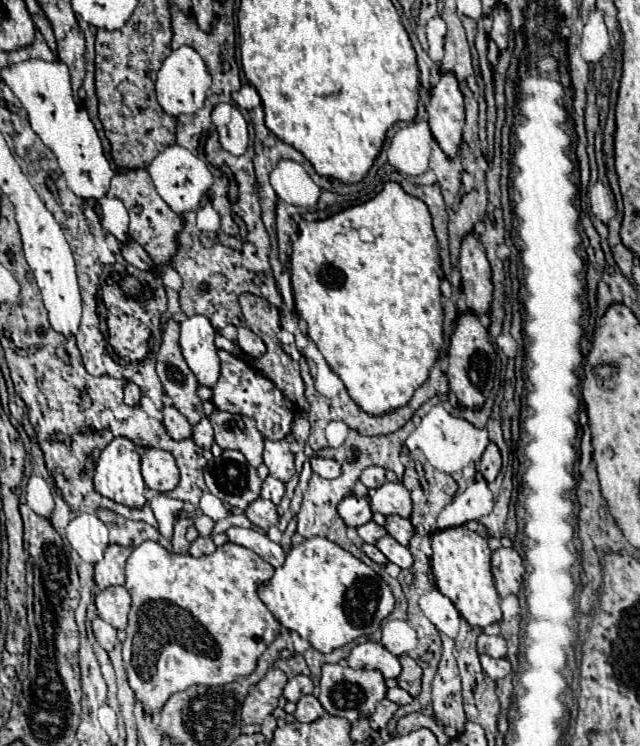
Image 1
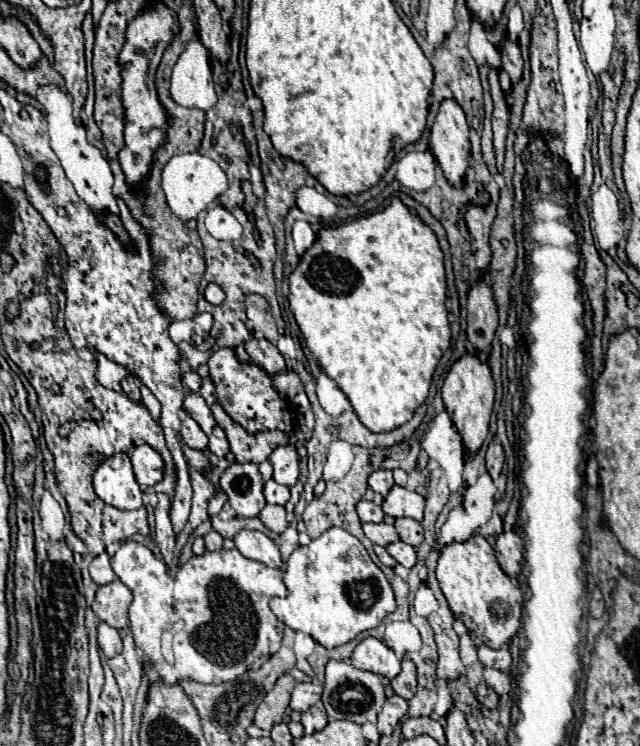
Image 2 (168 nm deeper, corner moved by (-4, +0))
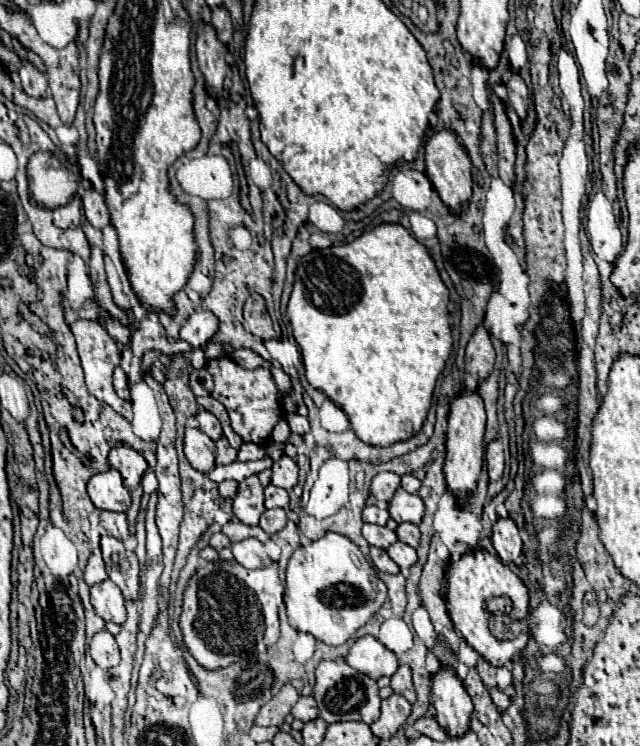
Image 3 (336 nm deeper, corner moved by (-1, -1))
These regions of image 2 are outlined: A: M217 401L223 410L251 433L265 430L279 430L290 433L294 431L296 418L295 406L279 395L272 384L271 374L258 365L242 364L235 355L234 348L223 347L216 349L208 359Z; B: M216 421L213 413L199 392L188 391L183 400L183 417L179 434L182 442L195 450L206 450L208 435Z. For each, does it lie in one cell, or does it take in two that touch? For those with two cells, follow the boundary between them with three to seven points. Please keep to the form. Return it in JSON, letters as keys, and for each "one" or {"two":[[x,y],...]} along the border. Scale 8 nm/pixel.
{"A":"one","B":{"two":[[183,414],[187,414],[208,434]]}}

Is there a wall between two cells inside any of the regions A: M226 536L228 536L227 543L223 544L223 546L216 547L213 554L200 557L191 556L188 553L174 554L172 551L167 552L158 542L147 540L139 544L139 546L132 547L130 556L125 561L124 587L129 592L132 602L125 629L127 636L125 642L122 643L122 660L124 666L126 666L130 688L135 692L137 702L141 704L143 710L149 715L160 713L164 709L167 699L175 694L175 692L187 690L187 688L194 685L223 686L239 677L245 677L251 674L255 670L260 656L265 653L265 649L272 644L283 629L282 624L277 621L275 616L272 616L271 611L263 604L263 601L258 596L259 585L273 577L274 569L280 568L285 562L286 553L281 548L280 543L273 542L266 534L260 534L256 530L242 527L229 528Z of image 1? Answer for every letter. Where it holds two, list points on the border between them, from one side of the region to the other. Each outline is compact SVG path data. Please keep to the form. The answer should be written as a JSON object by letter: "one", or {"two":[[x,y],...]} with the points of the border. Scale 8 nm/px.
{"A":{"two":[[228,541],[230,540],[254,551],[274,568]]}}

